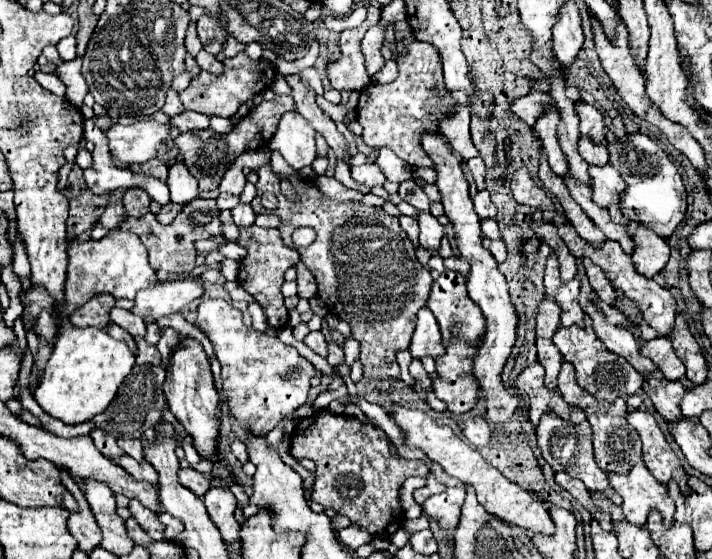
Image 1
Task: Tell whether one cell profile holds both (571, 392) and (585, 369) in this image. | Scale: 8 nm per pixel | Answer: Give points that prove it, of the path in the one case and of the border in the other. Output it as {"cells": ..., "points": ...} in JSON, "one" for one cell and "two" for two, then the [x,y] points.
{"cells":"two","points":[[563,361],[572,364],[575,368],[578,384],[588,394],[595,396],[596,400],[611,404],[617,399],[625,399]]}

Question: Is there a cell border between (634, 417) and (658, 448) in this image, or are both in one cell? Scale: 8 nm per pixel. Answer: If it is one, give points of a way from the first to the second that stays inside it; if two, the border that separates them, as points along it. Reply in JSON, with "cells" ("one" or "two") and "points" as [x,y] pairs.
{"cells":"one","points":[[656,433]]}

